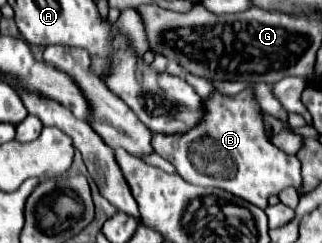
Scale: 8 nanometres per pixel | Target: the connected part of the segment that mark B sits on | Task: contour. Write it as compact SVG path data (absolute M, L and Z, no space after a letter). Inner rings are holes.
M243 91L235 97L215 93L205 99L205 103L209 105L209 117L205 117L197 129L191 129L181 137L153 137L155 153L171 161L185 181L229 191L261 209L267 207L267 197L279 195L287 187L297 191L303 187L299 157L287 155L267 139L259 113L261 109L251 91ZM199 161L205 169L199 167Z

